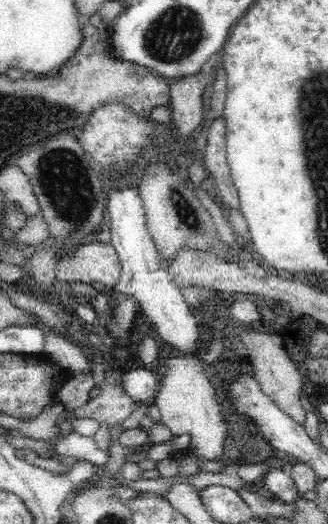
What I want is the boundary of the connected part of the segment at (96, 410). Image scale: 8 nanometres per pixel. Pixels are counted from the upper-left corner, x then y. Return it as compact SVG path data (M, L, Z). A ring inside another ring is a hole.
M107 379L100 384L102 388L100 395L95 399L91 399L84 407L79 407L77 410L66 410L58 416L56 423L60 425L66 419L90 418L107 423L108 427L118 427L123 423L132 411L137 407L135 402L127 395L127 392L121 387L116 379Z

